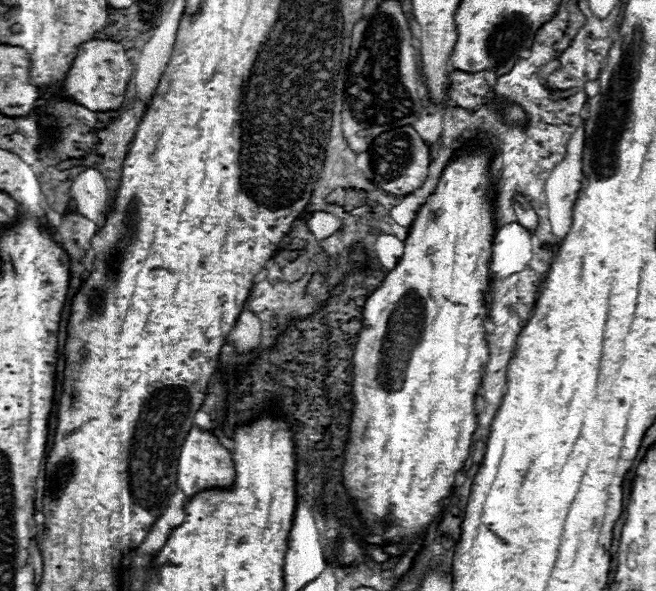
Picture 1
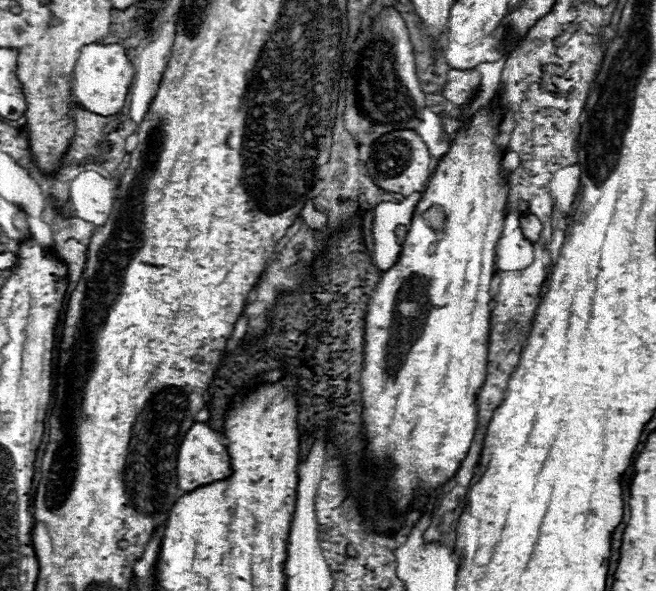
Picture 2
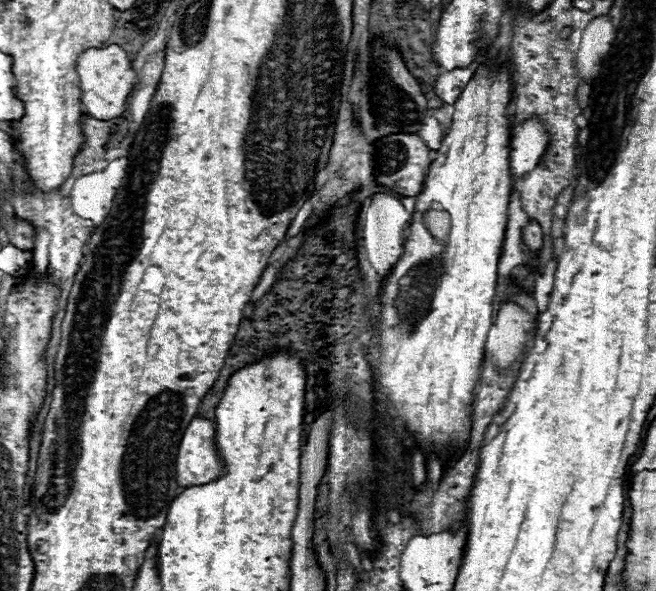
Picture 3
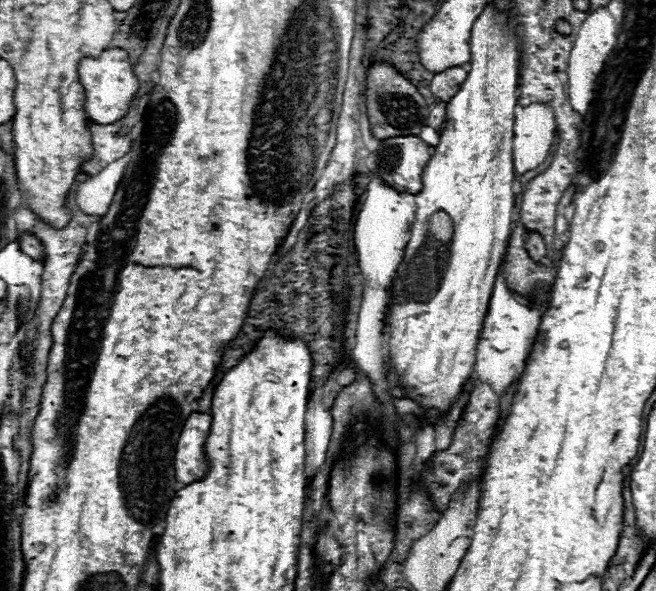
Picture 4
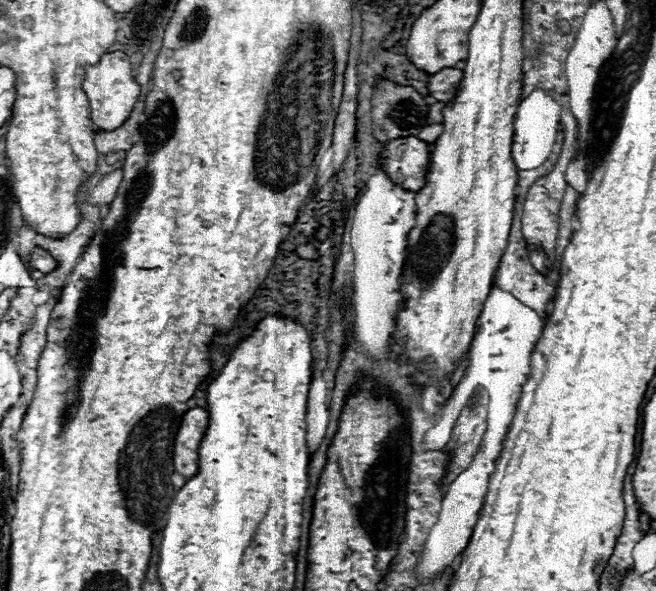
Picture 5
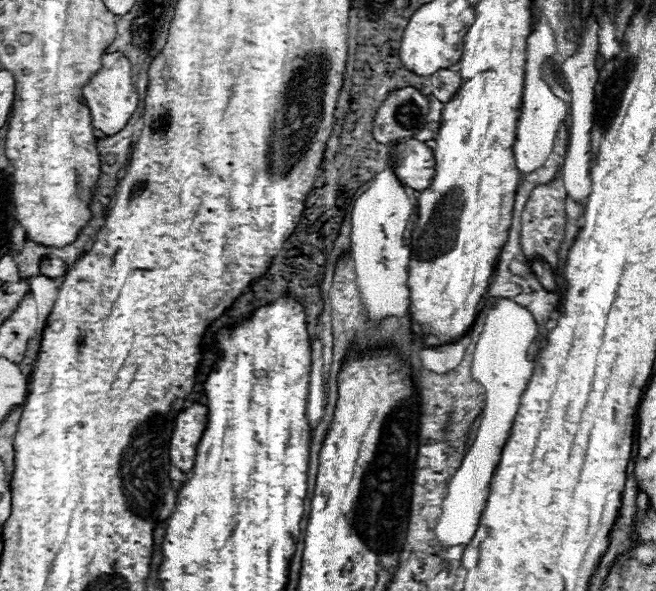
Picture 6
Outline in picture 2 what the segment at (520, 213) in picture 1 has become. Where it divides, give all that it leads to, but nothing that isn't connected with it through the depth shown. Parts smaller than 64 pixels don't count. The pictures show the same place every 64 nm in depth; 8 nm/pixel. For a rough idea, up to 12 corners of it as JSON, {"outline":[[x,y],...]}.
{"outline":[[534,214],[520,218],[526,240],[534,244],[542,222]]}

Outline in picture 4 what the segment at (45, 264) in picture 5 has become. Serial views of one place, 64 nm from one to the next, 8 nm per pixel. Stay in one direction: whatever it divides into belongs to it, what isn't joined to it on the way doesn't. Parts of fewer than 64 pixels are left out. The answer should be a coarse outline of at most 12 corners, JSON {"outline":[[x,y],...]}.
{"outline":[[30,234],[22,236],[24,254],[38,260],[44,258],[44,246]]}

